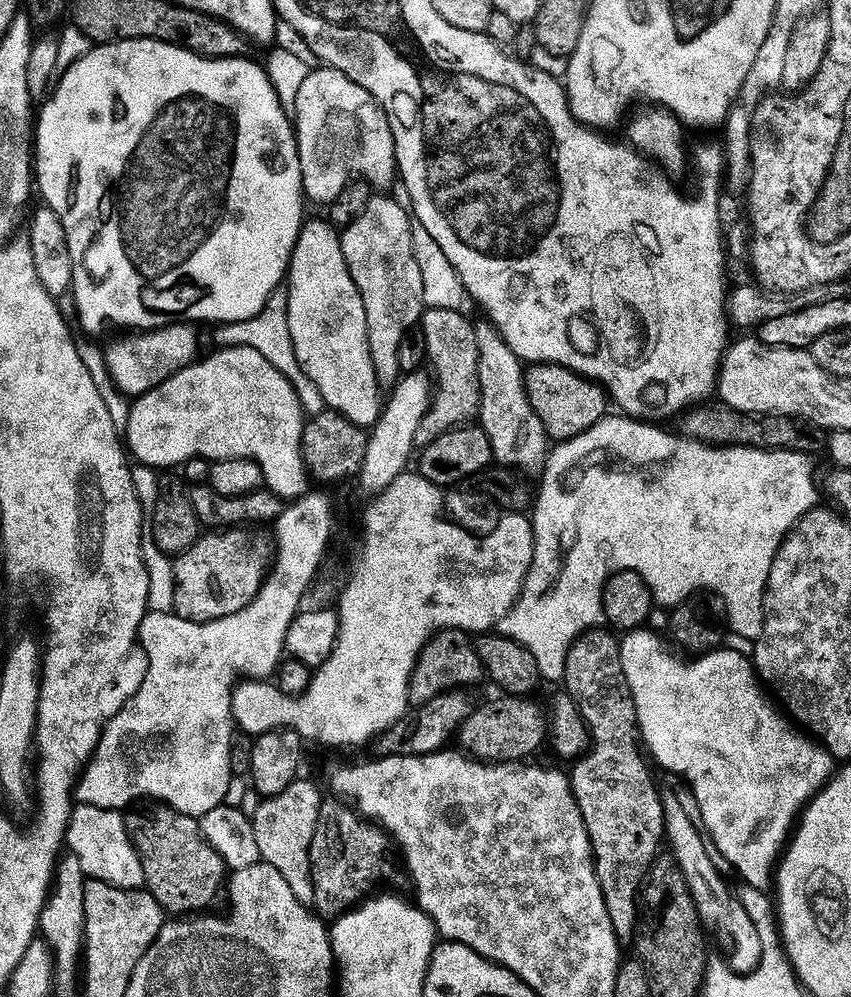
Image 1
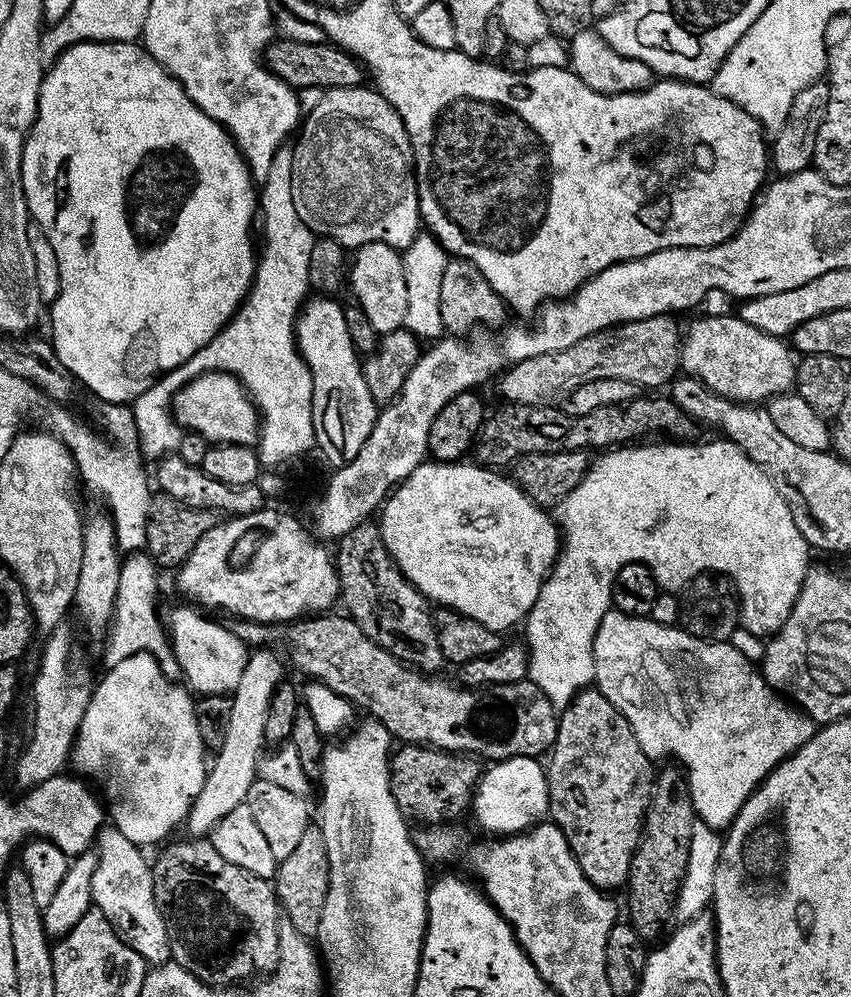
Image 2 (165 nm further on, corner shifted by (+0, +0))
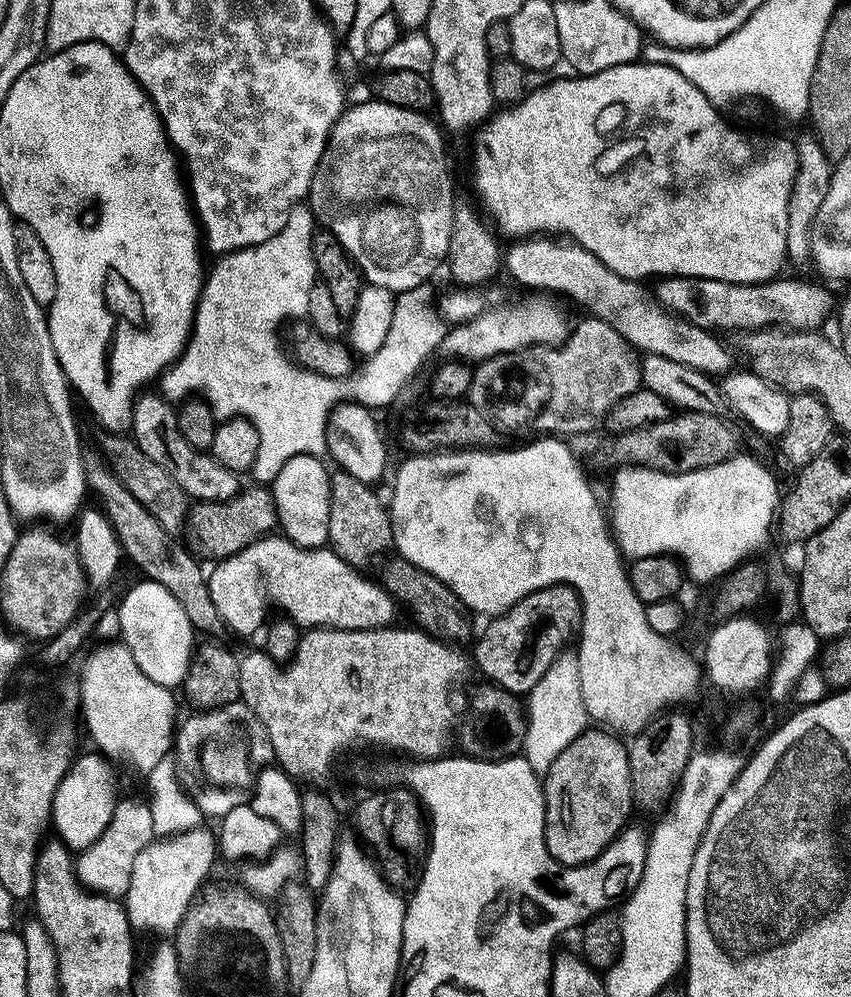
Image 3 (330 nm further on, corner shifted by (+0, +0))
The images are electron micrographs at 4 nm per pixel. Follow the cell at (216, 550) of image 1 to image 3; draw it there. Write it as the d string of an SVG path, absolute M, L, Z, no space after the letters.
M269 534L247 544L241 552L225 556L215 567L207 573L214 610L218 610L221 625L240 636L250 635L265 623L268 596L276 604L296 604L294 619L308 630L321 626L359 632L364 628L387 628L398 611L388 591L338 558L331 547L300 548L283 534Z

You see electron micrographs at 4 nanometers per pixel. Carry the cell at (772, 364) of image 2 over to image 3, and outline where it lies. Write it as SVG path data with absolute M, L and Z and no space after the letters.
M544 234L520 238L509 244L512 245L509 248L507 245L502 256L502 264L506 272L508 268L509 274L518 283L525 284L528 288L545 288L548 292L565 292L570 299L577 300L588 311L585 313L591 314L595 319L606 321L611 328L618 330L618 334L622 334L625 342L632 345L637 353L662 355L663 358L681 363L682 366L707 373L712 378L727 373L733 367L723 342L714 337L717 335L714 335L709 329L699 328L698 325L665 310L649 293L649 297L644 293L645 285L643 283L619 276L601 260L594 258L594 254L590 254L590 250L586 250L582 245L568 238L549 238Z

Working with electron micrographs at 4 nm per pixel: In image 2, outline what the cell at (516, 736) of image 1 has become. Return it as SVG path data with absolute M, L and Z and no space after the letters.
M403 743L399 748L391 755L389 776L391 792L405 817L416 818L420 820L419 823L427 825L451 823L471 807L475 788L482 775L481 763L477 759L428 745Z

